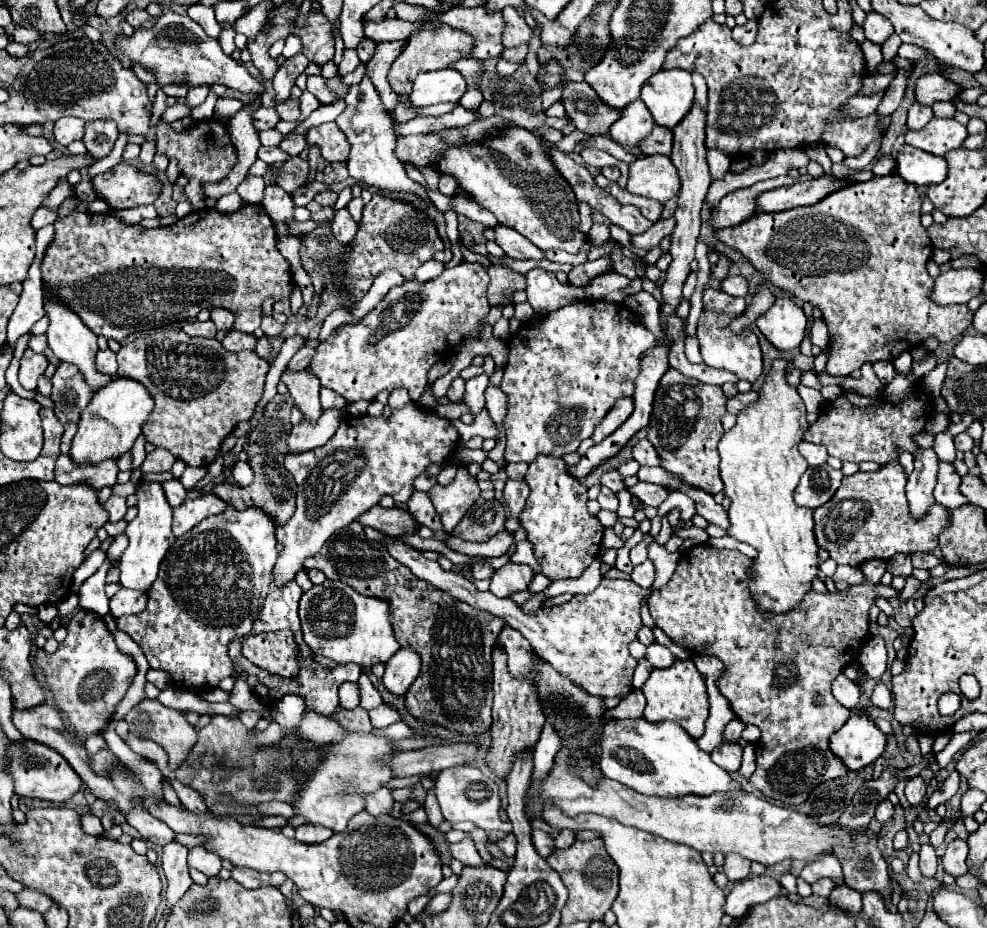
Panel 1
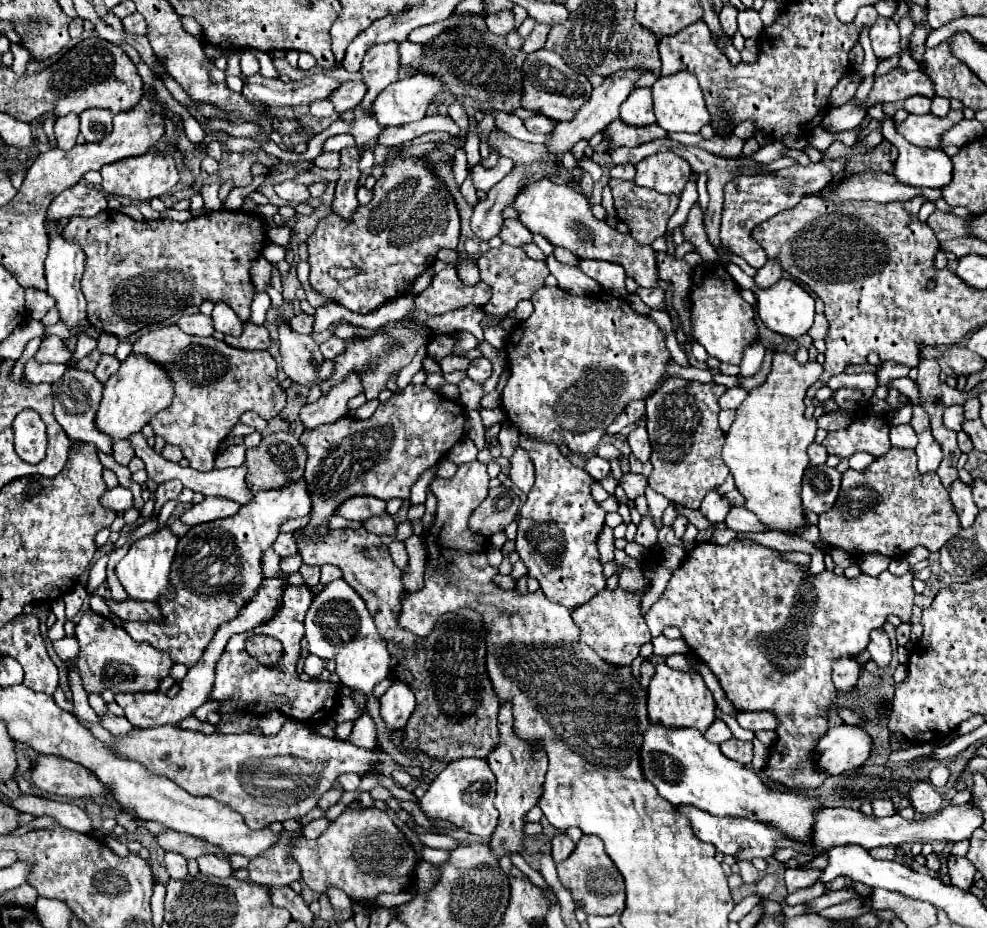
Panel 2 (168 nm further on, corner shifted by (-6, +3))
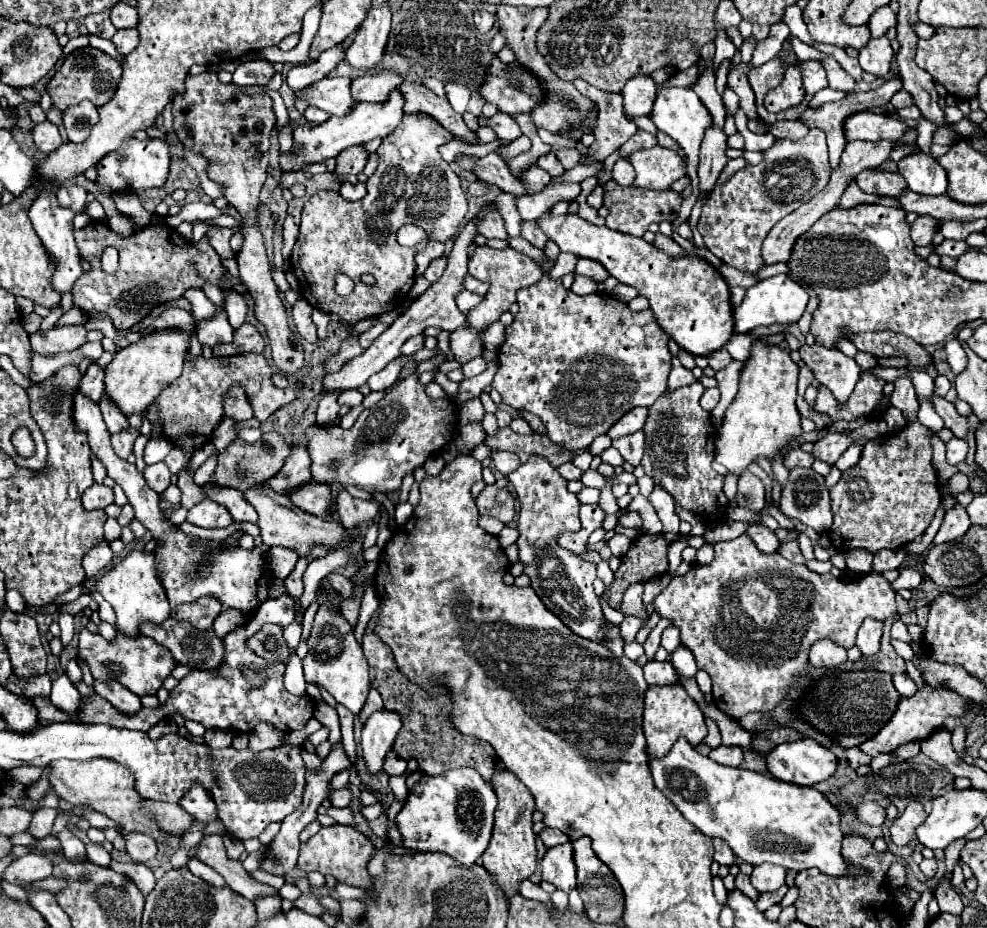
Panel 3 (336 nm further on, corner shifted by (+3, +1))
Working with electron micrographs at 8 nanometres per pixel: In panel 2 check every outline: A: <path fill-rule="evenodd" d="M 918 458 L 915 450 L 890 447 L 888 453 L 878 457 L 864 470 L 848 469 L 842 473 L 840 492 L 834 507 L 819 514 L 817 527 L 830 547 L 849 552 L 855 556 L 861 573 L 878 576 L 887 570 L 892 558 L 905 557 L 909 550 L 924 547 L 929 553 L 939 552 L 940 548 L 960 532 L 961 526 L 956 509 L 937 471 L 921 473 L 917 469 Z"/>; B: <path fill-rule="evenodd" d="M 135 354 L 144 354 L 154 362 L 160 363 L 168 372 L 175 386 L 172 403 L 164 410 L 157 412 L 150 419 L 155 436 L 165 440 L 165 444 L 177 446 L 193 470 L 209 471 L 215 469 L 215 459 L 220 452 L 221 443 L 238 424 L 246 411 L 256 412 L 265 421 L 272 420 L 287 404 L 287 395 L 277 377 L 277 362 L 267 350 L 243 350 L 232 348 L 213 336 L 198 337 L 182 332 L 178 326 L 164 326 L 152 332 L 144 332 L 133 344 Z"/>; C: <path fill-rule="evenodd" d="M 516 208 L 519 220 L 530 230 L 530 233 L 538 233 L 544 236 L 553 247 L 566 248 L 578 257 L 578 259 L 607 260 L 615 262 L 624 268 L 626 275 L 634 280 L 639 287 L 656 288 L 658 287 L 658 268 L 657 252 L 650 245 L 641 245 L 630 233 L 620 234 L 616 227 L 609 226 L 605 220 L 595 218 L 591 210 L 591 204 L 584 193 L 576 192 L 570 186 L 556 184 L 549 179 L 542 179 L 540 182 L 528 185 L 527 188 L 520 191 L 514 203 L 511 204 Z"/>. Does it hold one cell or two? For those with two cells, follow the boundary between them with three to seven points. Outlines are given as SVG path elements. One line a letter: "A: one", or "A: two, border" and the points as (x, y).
A: two, border (856, 558), (868, 552), (877, 552), (891, 558)
B: one
C: one

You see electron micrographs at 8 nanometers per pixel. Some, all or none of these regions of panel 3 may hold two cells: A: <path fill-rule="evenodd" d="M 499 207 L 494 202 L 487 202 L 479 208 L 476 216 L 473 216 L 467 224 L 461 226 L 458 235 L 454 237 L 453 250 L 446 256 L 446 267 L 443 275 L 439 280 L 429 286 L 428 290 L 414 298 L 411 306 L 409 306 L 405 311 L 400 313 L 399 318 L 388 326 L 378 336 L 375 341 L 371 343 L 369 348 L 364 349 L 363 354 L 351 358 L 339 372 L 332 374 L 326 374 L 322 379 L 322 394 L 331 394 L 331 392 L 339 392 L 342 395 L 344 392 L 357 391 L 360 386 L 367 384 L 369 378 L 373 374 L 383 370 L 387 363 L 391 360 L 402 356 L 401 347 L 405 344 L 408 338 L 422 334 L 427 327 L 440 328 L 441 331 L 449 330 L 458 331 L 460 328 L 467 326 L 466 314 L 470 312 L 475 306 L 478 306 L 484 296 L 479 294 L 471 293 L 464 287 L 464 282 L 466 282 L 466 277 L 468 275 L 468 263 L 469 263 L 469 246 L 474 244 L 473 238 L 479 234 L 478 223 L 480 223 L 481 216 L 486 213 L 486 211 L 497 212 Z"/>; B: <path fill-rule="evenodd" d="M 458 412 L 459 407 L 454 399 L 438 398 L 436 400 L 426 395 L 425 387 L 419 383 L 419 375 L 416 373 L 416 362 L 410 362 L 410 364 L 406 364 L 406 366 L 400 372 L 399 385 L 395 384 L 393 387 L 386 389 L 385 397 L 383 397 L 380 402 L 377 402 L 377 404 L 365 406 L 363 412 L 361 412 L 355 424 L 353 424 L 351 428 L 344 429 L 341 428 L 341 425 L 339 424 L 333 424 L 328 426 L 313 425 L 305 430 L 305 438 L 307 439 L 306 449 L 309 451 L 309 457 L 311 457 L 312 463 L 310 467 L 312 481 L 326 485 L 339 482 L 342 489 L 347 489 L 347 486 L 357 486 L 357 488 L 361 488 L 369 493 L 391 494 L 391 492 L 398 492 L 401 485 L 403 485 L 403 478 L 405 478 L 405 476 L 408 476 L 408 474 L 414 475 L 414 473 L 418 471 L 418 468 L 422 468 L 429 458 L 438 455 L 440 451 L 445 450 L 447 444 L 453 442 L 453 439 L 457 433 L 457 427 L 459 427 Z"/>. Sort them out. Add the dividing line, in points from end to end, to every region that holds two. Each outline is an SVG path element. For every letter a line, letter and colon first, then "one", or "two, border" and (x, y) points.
A: two, border (464, 287), (455, 297), (455, 305), (465, 315)
B: one

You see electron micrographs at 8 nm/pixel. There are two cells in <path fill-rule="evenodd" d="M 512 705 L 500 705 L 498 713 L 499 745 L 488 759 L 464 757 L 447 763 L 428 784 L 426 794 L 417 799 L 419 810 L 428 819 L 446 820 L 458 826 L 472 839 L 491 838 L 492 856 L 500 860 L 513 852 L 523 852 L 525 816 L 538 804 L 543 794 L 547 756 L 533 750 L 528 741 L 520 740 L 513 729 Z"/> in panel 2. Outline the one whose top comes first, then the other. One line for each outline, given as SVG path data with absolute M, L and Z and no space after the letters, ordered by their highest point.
M500 705L498 713L499 745L488 755L488 765L496 777L497 793L494 804L498 810L498 824L494 830L489 847L492 856L500 860L513 852L523 852L525 816L532 807L538 804L543 794L545 774L547 772L547 756L544 751L533 750L528 741L520 740L513 729L512 705Z
M464 757L447 763L446 768L428 784L426 794L417 799L419 810L428 819L451 822L467 832L472 839L485 840L492 837L499 818L494 804L497 781L487 759Z

